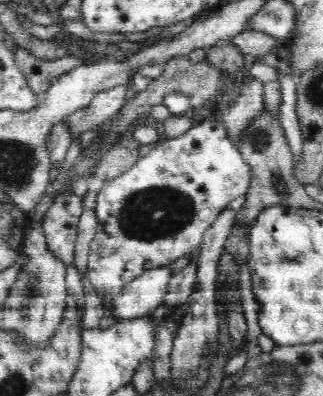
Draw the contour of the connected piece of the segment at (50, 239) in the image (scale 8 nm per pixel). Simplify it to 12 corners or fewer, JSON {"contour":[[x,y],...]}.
{"contour":[[60,193],[40,222],[42,242],[74,260],[82,197]]}

